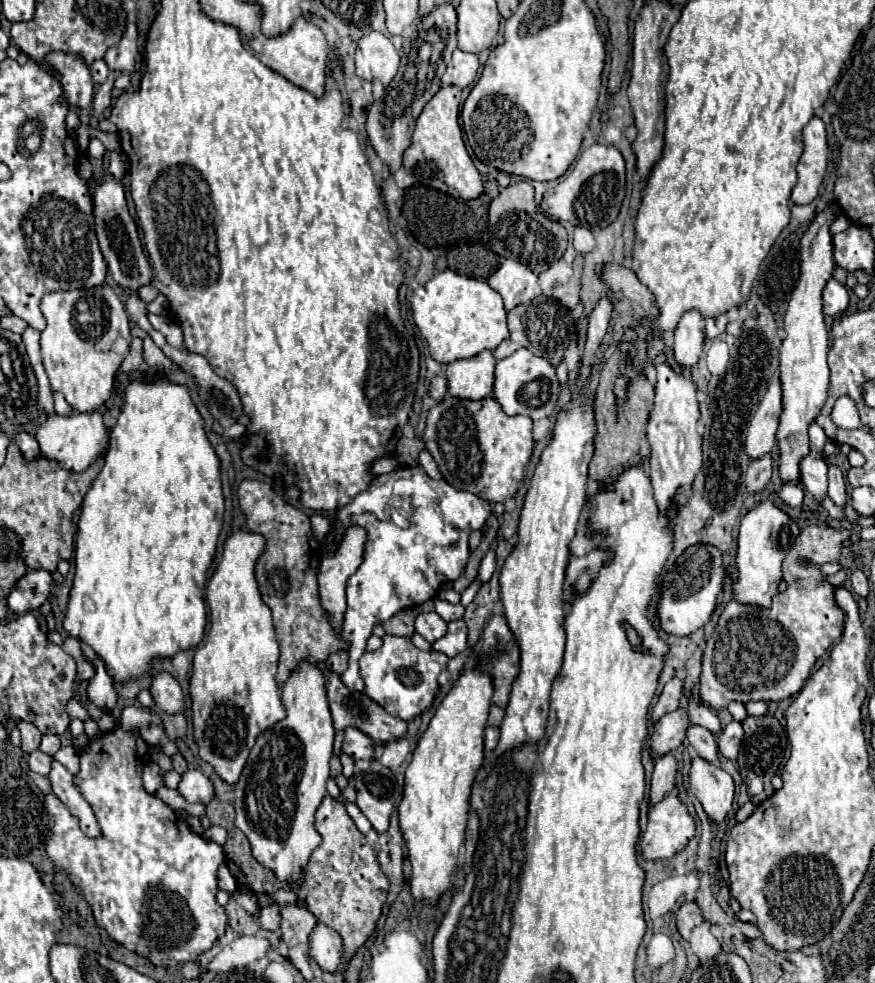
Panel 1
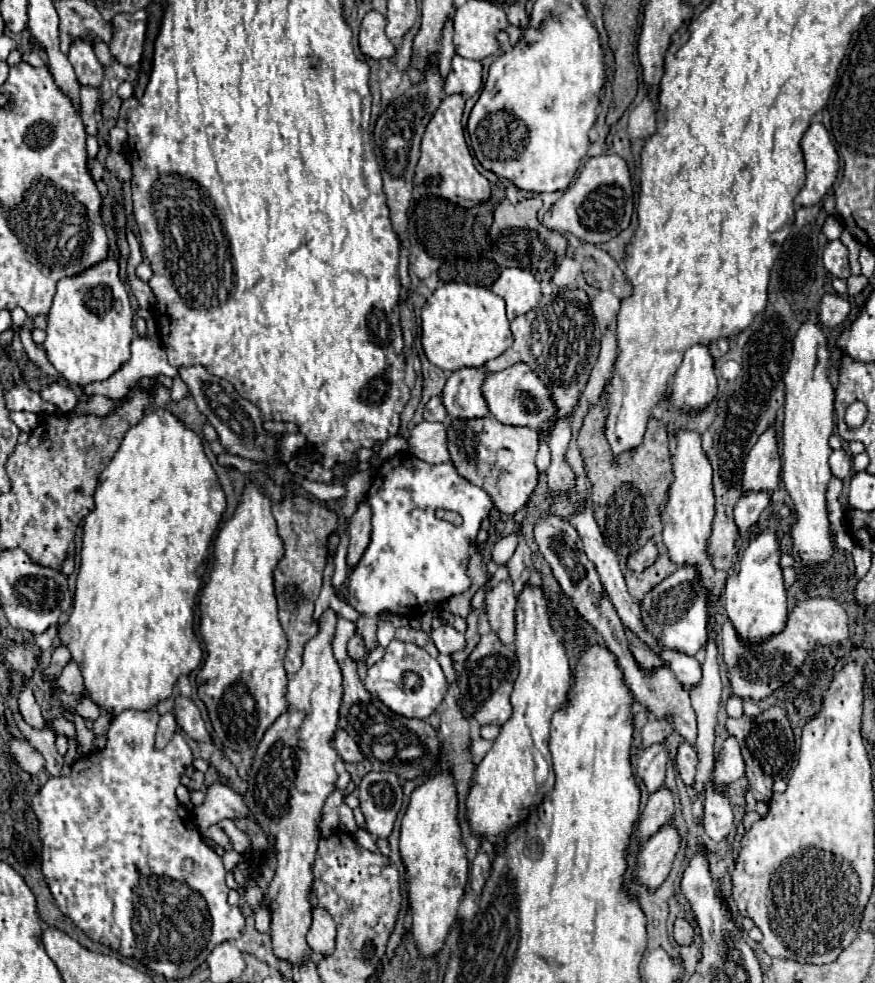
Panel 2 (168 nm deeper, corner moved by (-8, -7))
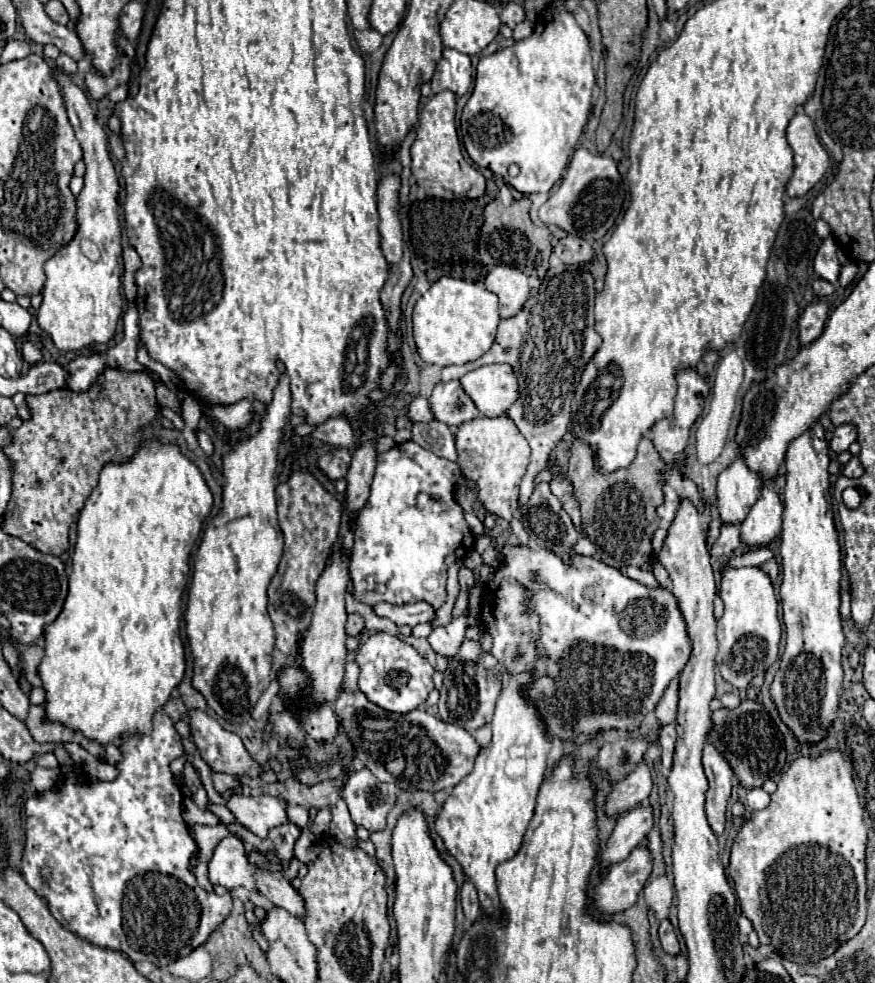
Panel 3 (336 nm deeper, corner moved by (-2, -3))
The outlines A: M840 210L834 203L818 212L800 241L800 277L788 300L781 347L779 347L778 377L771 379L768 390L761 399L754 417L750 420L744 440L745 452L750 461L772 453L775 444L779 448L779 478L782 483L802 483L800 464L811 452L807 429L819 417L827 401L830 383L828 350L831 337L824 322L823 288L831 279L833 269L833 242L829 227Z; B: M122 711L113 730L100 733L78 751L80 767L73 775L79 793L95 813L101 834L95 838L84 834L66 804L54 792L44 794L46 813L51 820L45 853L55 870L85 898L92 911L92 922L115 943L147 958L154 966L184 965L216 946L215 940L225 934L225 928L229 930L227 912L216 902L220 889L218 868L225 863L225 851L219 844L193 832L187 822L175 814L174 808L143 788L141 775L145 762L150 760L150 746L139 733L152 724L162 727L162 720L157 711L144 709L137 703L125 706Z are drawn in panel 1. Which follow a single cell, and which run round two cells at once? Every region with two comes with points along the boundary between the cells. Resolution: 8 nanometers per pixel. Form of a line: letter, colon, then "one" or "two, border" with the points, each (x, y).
A: two, border (778, 377), (781, 388), (782, 407), (774, 434), (777, 442)
B: one

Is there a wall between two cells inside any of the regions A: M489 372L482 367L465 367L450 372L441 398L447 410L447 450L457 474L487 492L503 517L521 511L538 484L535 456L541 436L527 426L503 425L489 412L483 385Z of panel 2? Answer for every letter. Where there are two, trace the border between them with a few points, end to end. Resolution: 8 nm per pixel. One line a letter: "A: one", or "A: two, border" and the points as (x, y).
A: two, border (489, 414), (471, 418), (449, 417)

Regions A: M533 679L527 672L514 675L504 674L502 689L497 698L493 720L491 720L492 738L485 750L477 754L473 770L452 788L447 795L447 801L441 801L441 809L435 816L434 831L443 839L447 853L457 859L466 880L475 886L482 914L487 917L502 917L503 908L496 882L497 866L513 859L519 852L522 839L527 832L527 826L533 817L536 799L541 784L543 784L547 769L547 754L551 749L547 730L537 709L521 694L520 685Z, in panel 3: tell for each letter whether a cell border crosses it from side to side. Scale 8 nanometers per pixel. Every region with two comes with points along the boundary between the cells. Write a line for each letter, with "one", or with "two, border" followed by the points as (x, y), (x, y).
A: one

